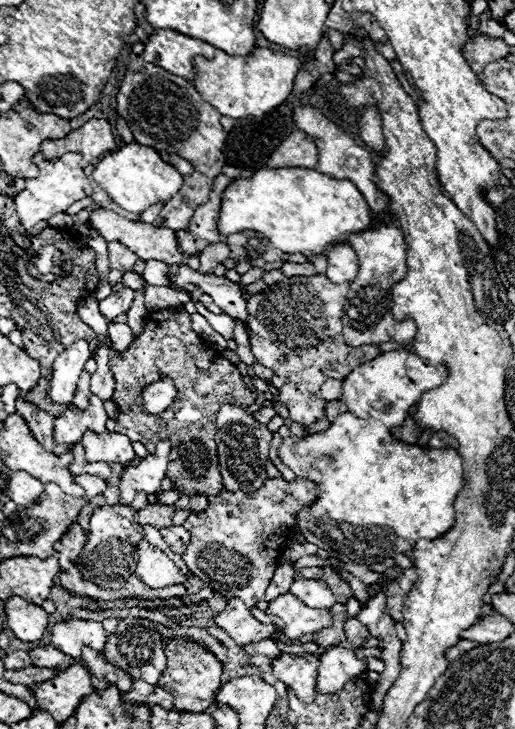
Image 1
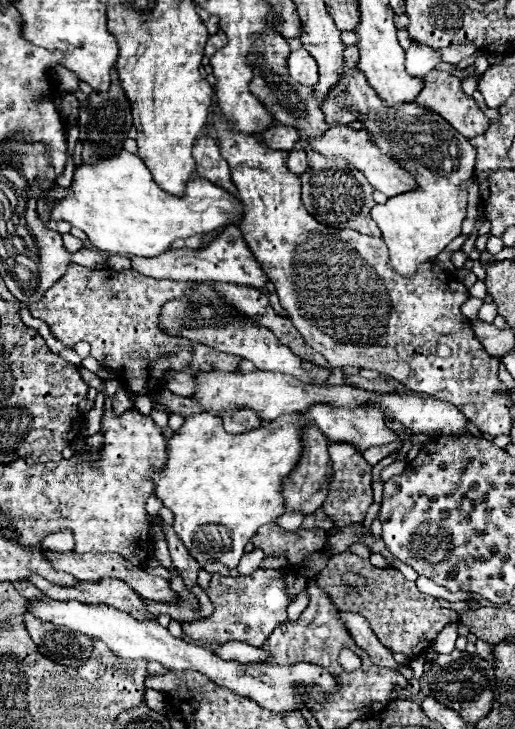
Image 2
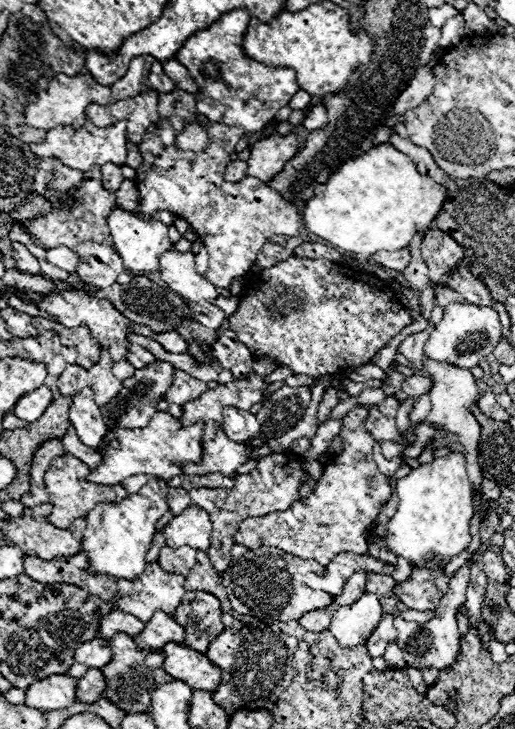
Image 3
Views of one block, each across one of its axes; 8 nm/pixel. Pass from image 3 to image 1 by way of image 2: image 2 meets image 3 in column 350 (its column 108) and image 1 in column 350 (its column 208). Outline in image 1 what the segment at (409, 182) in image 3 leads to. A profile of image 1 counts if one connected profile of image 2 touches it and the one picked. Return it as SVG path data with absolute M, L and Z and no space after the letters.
M260 168L252 178L236 178L222 192L218 232L230 236L244 230L262 232L282 252L320 252L336 238L368 230L370 208L350 180L336 180L316 170Z

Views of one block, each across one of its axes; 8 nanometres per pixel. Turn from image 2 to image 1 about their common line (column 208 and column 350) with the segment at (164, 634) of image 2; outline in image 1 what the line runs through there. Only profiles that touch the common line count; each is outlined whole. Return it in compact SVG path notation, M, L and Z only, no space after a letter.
M336 646L328 648L318 656L318 676L316 676L316 692L320 694L336 694L344 688L344 684L366 672L366 660L356 658L356 654L348 648Z

